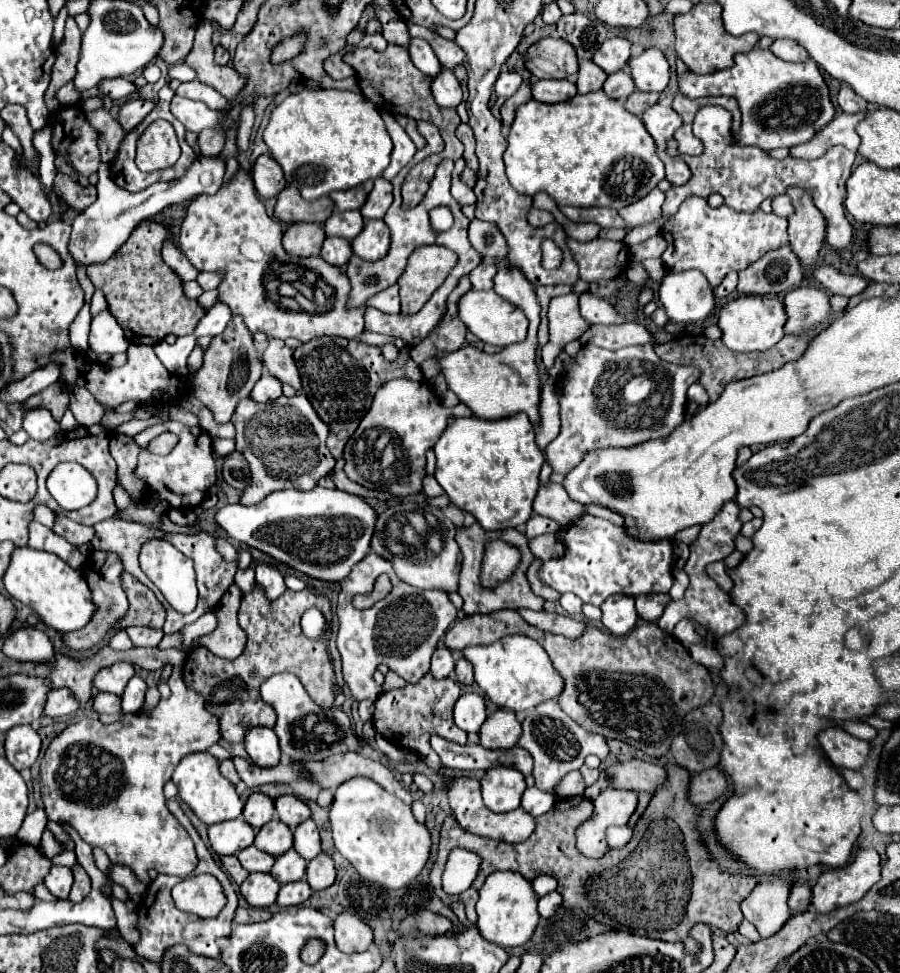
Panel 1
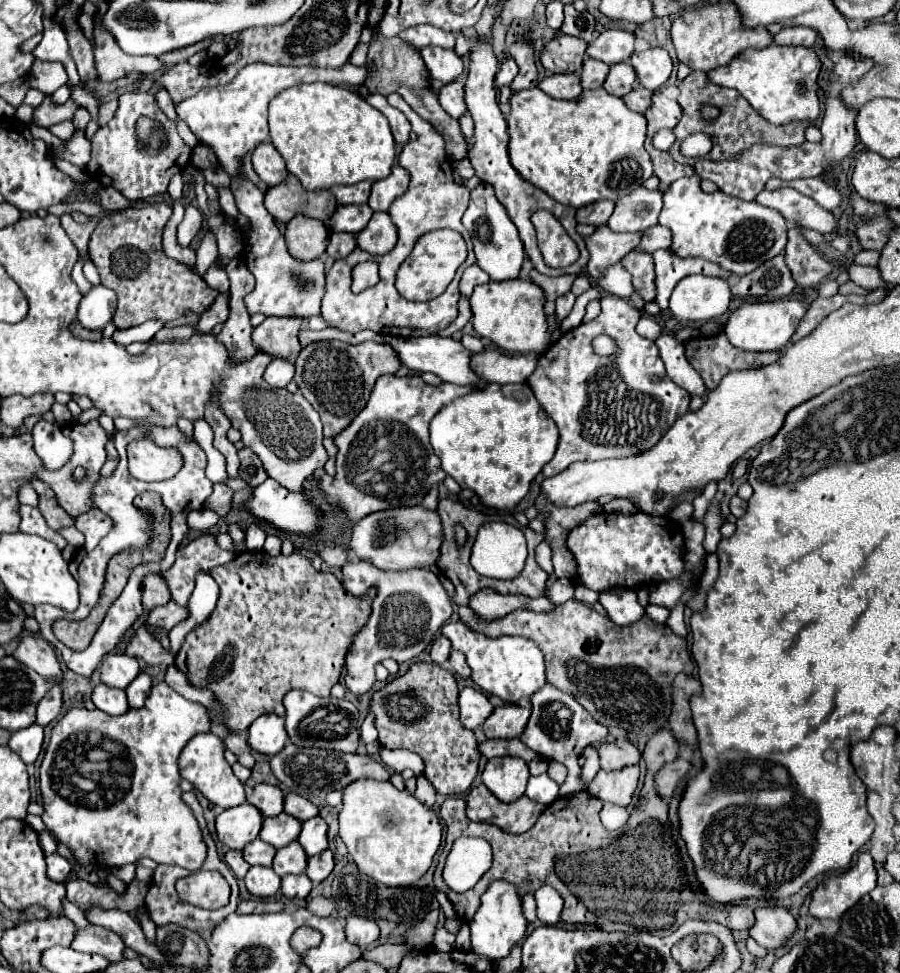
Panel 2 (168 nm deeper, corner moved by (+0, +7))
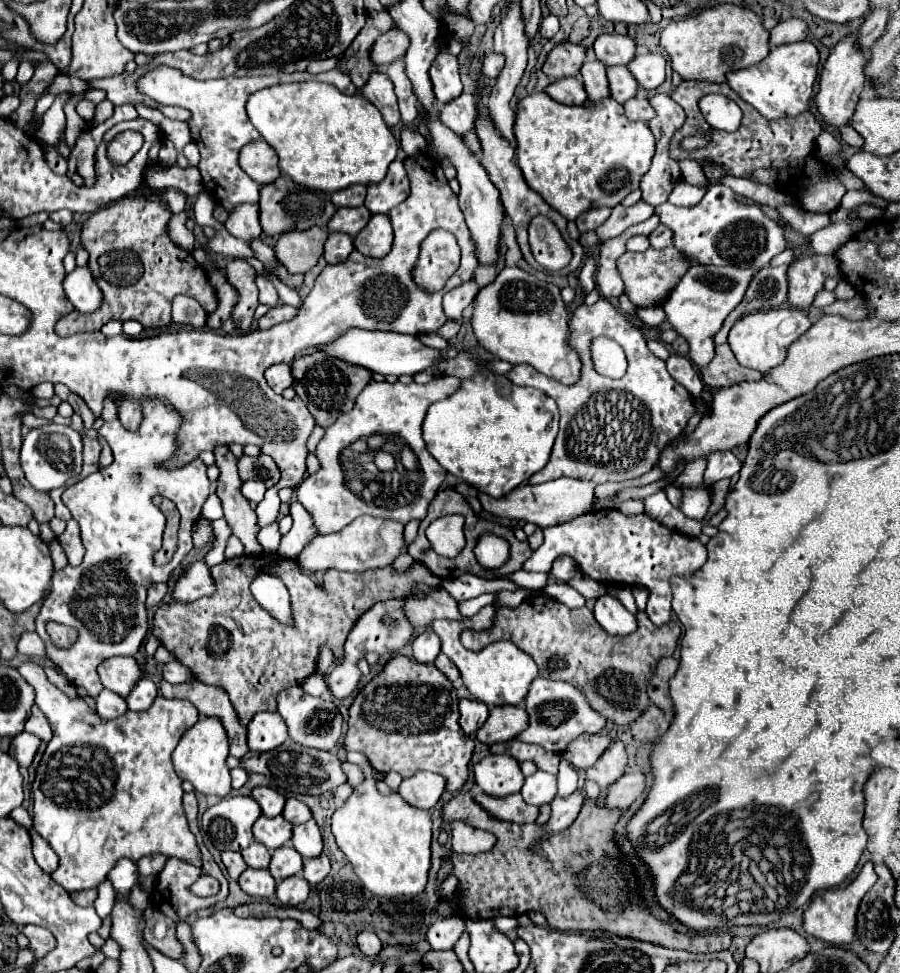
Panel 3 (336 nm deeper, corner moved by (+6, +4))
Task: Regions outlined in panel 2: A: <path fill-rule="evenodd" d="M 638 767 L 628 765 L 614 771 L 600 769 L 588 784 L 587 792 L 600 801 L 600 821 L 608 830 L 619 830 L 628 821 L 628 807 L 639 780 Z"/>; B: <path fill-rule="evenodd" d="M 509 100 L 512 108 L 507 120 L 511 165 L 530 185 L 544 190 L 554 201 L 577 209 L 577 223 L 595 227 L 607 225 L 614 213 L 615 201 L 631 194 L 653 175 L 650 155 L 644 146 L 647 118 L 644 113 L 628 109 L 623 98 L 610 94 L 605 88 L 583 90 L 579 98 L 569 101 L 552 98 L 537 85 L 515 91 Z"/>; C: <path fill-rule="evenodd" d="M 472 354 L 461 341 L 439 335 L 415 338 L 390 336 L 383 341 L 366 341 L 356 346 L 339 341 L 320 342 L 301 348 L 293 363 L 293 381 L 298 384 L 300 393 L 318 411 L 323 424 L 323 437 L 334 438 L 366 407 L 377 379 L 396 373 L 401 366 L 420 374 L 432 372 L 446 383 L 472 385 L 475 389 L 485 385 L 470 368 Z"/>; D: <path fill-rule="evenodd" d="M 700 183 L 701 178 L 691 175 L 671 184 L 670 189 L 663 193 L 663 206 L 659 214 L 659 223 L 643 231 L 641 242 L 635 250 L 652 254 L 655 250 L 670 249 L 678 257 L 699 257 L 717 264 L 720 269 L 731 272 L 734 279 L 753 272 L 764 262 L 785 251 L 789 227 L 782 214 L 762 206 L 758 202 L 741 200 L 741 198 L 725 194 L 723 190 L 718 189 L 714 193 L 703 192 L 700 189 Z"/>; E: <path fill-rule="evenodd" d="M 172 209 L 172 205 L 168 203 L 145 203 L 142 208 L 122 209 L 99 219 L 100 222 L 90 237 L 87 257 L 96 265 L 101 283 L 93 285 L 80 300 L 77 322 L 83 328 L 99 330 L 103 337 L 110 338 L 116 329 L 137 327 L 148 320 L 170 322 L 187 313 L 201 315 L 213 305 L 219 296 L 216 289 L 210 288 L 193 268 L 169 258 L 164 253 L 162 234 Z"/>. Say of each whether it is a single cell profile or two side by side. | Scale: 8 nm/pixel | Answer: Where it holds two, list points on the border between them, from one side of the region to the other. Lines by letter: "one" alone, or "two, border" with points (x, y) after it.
A: two, border (600, 804), (610, 802), (620, 806), (624, 805), (627, 808)
B: two, border (614, 201), (602, 198), (577, 209)
C: two, border (382, 341), (391, 348), (401, 365)
D: two, border (659, 223), (670, 230), (672, 239), (669, 248)
E: two, border (101, 283), (109, 287), (116, 294), (116, 307), (110, 321), (117, 328)

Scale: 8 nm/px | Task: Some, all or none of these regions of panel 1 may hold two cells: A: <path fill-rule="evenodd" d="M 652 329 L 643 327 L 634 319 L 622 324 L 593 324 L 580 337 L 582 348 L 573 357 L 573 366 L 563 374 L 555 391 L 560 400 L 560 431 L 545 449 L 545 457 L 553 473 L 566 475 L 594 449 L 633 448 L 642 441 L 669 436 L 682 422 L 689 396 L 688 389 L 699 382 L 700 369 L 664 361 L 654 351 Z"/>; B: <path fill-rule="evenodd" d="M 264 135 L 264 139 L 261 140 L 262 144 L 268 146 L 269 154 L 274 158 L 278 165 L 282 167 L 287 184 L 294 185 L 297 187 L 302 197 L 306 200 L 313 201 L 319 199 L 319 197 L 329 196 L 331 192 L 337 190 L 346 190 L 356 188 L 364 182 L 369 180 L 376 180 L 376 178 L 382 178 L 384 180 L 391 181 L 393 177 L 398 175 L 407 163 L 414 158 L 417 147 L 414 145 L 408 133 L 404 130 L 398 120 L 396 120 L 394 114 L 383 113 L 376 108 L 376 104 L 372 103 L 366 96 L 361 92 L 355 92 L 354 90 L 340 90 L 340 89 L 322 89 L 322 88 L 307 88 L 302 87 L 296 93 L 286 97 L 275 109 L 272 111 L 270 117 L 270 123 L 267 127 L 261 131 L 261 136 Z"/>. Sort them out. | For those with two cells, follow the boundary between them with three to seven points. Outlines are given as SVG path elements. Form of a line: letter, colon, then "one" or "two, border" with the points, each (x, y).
A: two, border (653, 344), (631, 344), (616, 350), (602, 348), (594, 344), (585, 344), (583, 346)
B: two, border (381, 112), (385, 129), (392, 144), (390, 161), (382, 171), (381, 177)

